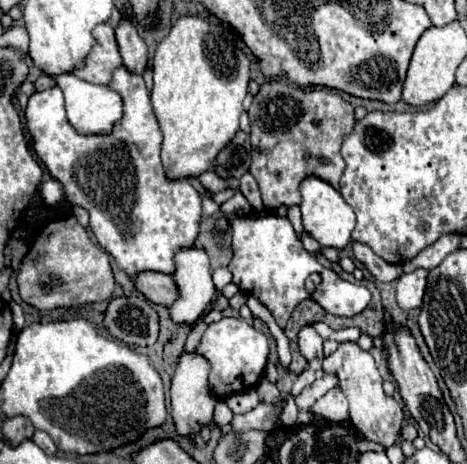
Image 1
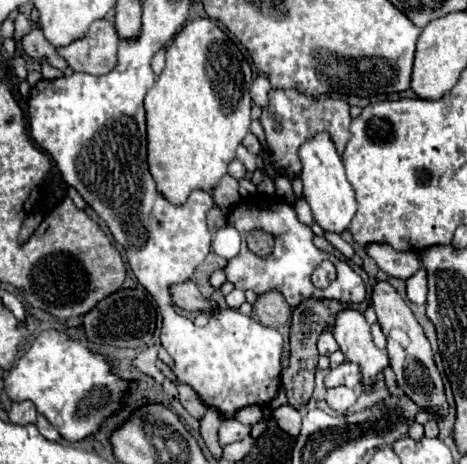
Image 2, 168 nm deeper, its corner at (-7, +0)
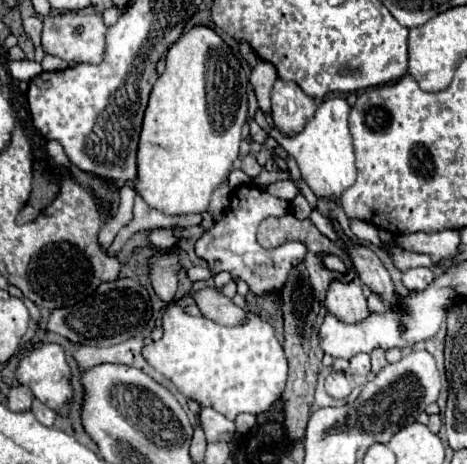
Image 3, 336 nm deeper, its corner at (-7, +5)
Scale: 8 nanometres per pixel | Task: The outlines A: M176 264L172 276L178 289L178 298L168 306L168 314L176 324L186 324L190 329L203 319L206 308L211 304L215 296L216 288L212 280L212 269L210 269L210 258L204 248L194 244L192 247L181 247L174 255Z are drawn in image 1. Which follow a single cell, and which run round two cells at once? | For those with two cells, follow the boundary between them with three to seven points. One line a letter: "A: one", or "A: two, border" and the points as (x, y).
A: one

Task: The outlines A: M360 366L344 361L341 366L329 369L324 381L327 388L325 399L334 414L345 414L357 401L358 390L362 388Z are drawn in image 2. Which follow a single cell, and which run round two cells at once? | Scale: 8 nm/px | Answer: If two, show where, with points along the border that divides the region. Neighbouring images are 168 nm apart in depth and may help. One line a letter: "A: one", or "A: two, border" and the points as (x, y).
A: two, border (327, 389), (341, 384), (357, 390)

